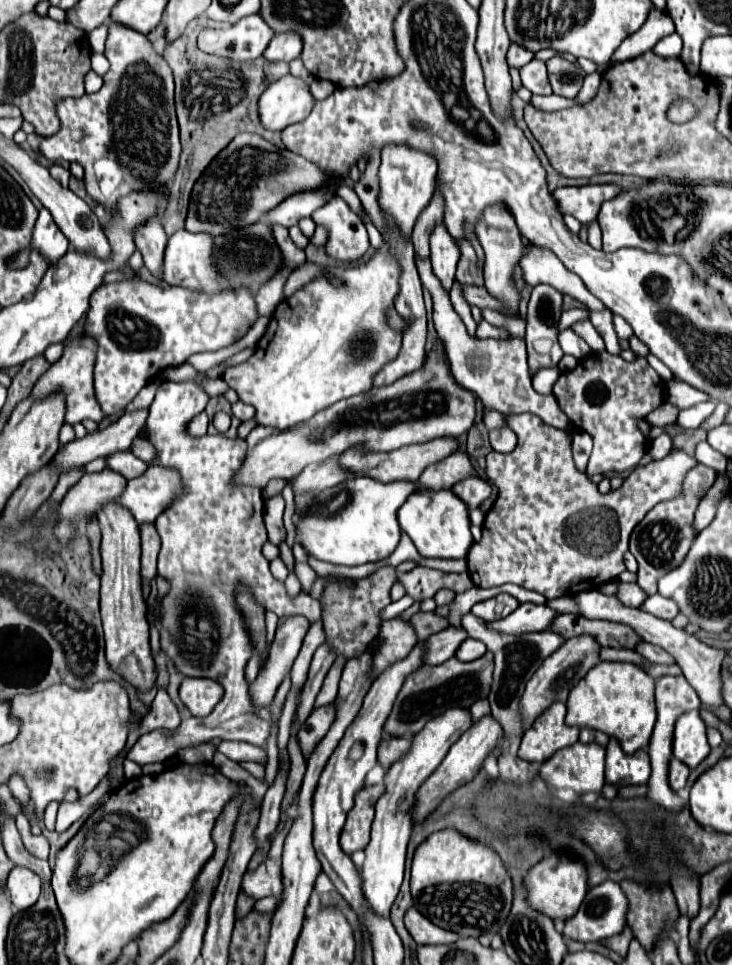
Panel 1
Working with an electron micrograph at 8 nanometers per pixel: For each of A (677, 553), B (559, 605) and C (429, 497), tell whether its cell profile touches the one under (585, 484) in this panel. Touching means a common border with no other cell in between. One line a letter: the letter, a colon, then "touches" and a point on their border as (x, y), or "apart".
A: touches (659, 502)
B: touches (559, 597)
C: touches (468, 550)

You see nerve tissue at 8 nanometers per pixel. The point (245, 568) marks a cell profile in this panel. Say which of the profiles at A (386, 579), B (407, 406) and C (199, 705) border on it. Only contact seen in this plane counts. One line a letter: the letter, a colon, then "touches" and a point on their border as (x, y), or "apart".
A: touches (323, 610)
B: touches (239, 468)
C: touches (221, 698)

